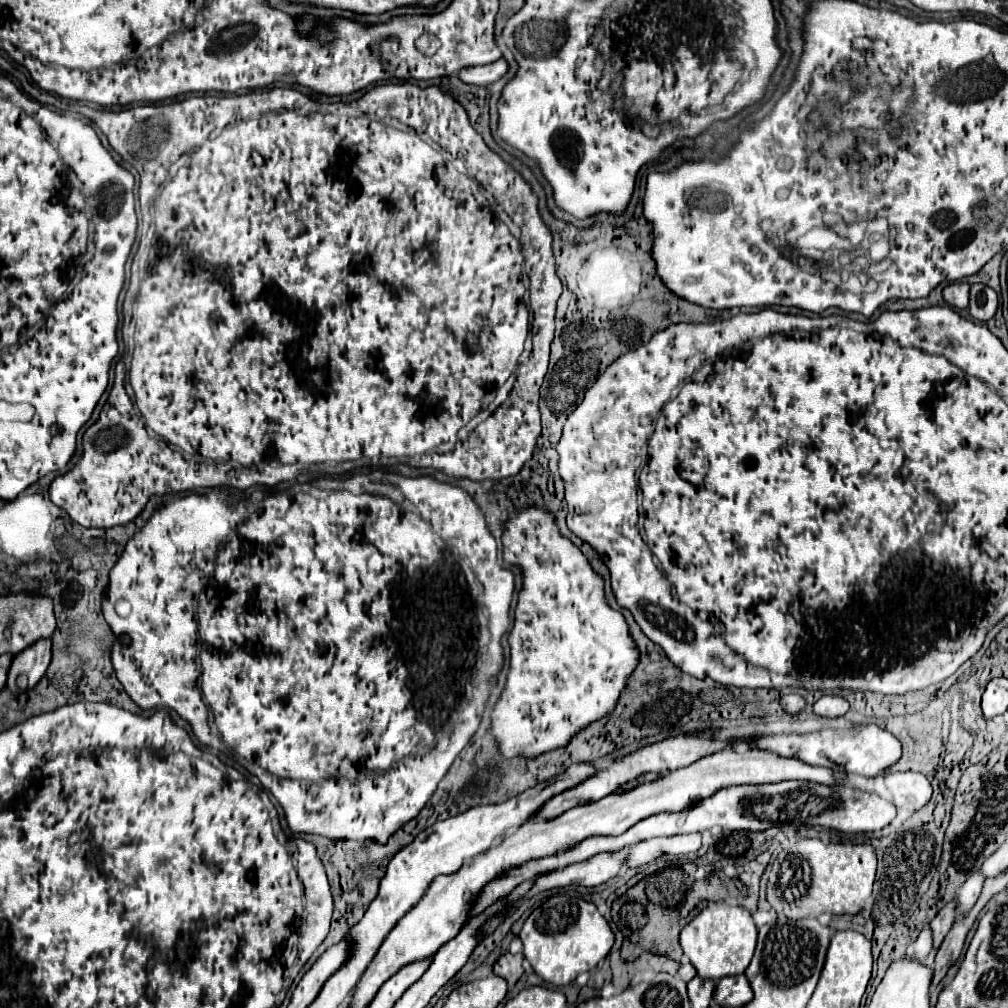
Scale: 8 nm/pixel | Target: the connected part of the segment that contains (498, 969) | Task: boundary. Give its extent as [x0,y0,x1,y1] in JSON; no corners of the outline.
[493,954,523,986]

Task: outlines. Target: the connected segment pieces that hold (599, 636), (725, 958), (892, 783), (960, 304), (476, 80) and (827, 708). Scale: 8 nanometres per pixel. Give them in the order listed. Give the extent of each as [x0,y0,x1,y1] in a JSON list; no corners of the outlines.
[[493,508,637,758],[679,901,757,980],[885,772,931,816],[943,282,969,310],[459,60,509,86],[813,694,849,718]]

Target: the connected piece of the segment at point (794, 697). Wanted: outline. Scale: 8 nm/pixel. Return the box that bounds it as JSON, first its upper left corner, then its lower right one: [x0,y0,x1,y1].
[781,694,807,714]

